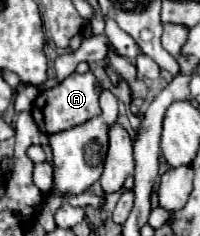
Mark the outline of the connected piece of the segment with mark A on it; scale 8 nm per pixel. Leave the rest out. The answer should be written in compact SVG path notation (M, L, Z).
M90 70L84 74L74 72L66 80L62 80L58 86L54 86L50 90L42 90L38 94L38 98L34 100L34 106L32 106L34 108L32 118L34 118L36 126L40 128L40 132L44 132L44 134L56 134L62 130L70 130L76 124L82 124L100 114L100 106L98 106L100 92L102 92L102 88Z

